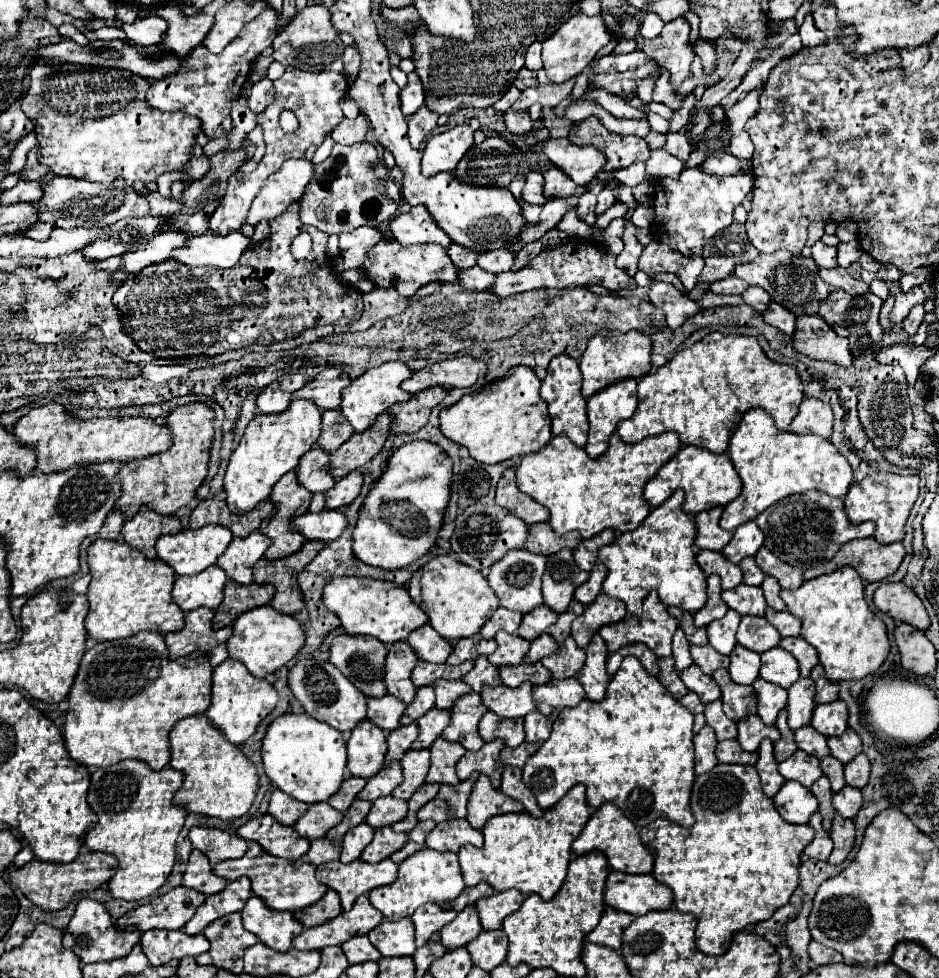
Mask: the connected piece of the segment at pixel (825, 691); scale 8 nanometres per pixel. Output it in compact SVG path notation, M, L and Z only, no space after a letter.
M815 666L813 672L811 672L811 678L817 686L817 704L829 704L829 702L835 702L839 700L839 686L835 682L829 682L823 674L823 666Z

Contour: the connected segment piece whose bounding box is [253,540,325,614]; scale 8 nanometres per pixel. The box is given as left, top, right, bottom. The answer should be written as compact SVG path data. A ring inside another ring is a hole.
M309 540L303 544L301 552L295 552L289 558L281 560L259 560L255 564L255 582L267 582L277 588L275 598L271 600L271 606L277 612L283 614L297 614L305 608L303 594L297 586L297 574L301 568L305 568L321 550L325 548L325 542L321 540Z

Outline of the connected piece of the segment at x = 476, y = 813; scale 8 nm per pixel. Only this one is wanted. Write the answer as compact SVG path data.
M479 776L479 780L473 786L473 792L469 796L469 804L467 804L467 820L475 830L481 830L485 826L485 822L491 816L497 814L509 814L509 812L523 812L523 806L505 796L503 792L495 790L489 782L487 776Z

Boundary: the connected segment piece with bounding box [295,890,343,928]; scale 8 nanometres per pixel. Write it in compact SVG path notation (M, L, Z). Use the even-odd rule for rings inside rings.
M327 890L327 894L313 906L309 908L301 908L301 912L295 912L295 918L305 926L305 928L313 928L319 924L325 924L333 918L337 918L343 912L341 904L339 904L339 896L333 890Z

